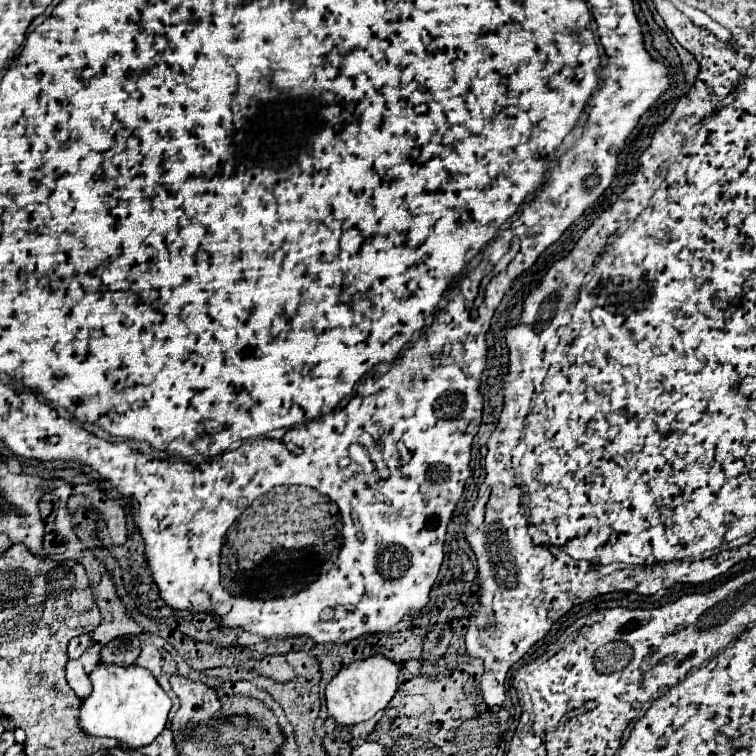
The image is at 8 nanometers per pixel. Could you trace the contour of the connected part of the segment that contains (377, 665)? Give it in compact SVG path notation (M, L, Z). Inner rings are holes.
M373 655L343 667L329 681L325 689L329 717L335 717L339 725L347 725L347 727L371 719L377 711L383 711L389 705L389 701L395 697L399 689L399 671L401 667L395 661L387 659L385 655Z

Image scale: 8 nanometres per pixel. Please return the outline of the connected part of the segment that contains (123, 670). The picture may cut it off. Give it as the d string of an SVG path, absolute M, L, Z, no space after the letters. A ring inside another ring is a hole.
M99 663L89 675L93 681L93 693L81 705L81 727L85 733L95 737L113 737L121 743L139 749L149 745L165 727L171 709L171 697L161 689L151 671L129 665L107 665Z

